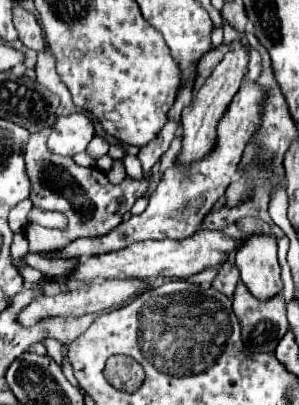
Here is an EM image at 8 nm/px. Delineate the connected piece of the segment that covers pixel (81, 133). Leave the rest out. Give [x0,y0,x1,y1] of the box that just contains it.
[48,113,94,157]

